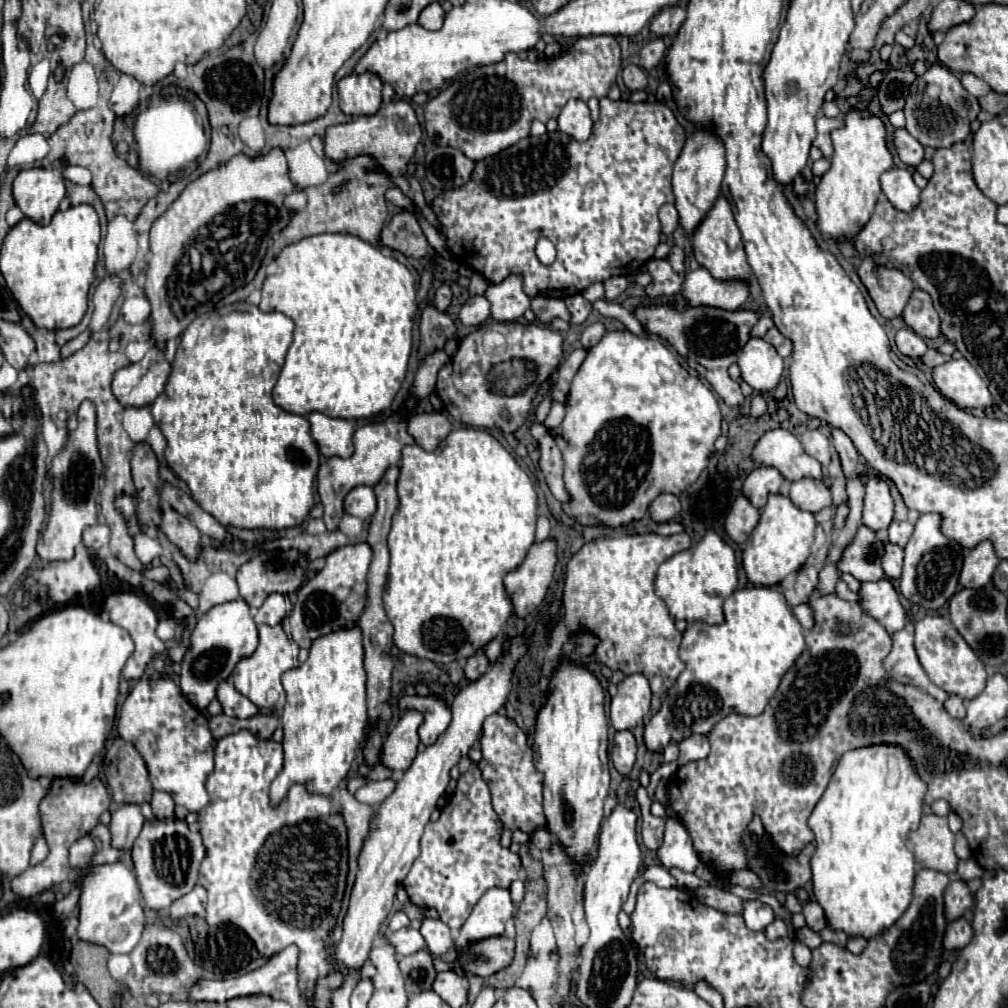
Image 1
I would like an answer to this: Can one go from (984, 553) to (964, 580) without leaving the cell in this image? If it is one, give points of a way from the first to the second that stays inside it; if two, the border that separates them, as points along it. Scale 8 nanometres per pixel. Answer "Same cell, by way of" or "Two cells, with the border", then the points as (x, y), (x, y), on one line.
Same cell, by way of (974, 558)

